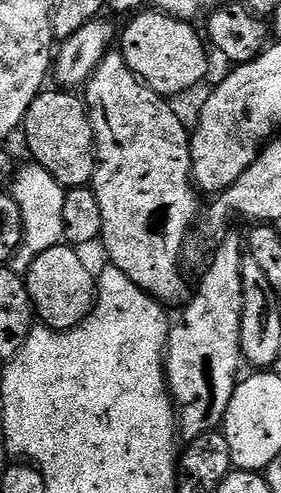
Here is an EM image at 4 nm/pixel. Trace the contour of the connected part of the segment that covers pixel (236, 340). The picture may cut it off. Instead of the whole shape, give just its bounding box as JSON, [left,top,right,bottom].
[164,232,246,437]

